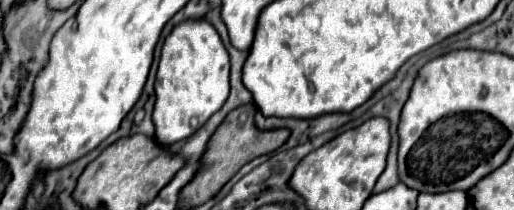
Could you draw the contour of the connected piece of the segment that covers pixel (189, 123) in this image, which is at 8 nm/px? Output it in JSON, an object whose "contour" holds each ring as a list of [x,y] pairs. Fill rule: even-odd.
{"contour":[[[197,18],[177,24],[165,38],[155,80],[155,138],[161,144],[175,144],[197,132],[229,96],[229,52],[211,22]]]}

